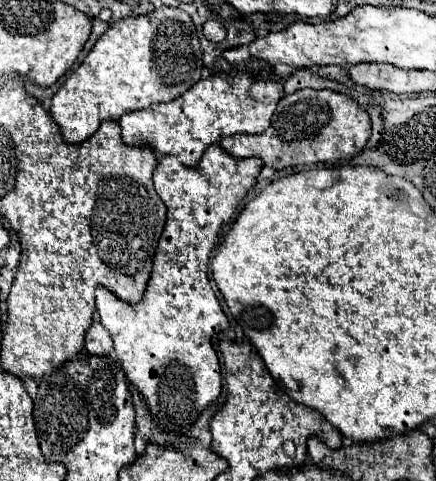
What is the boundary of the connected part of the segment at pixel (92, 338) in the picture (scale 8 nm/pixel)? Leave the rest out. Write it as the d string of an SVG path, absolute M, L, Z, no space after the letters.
M94 317L92 327L86 331L84 349L88 355L110 355L112 353L112 339L110 339L108 331L102 327L98 317Z

